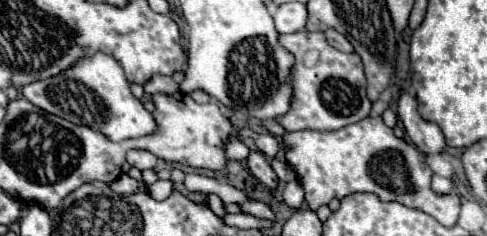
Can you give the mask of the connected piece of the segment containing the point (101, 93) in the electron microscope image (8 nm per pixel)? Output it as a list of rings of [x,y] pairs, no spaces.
[[[102,52],[88,60],[80,60],[76,68],[70,68],[68,72],[62,72],[52,80],[38,80],[26,84],[22,88],[22,94],[34,106],[50,114],[56,114],[64,120],[70,120],[74,124],[90,126],[92,130],[104,134],[112,142],[140,138],[144,134],[154,134],[158,130],[154,116],[130,92],[130,82],[126,80],[124,70],[118,66],[116,60],[112,60],[112,56],[104,56]]]

